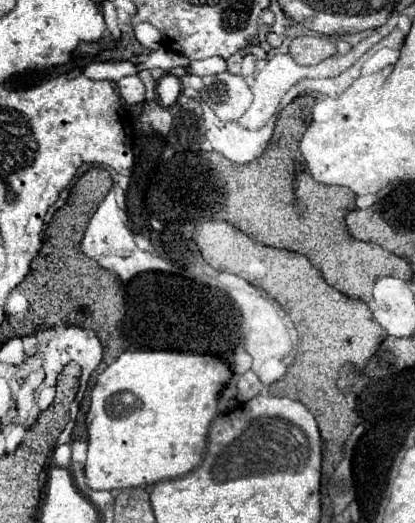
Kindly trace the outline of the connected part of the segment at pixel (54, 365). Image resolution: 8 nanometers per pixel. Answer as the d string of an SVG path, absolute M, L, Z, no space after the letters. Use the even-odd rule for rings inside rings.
M54 327L54 329L44 329L38 331L34 335L24 337L24 371L38 371L38 367L42 367L40 371L46 373L42 387L50 387L54 381L54 373L60 373L64 369L64 365L68 361L76 361L82 367L82 391L78 395L78 401L82 401L82 393L86 389L86 383L92 375L92 371L100 365L102 361L102 343L98 341L98 337L94 335L94 331L86 331L82 327Z

